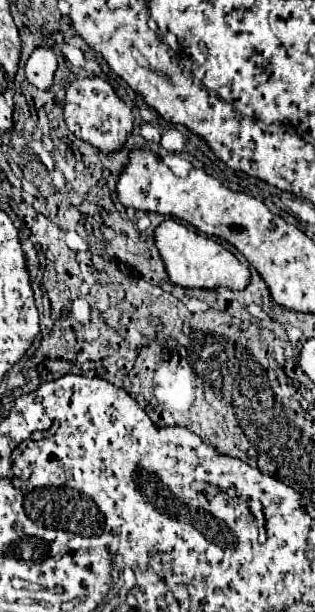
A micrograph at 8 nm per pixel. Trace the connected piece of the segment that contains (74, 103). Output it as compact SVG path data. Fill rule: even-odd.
M84 77L76 79L66 91L66 105L64 105L64 119L68 129L82 141L88 141L98 151L110 155L124 147L126 139L134 127L134 113L132 109L120 101L114 89L100 77Z

